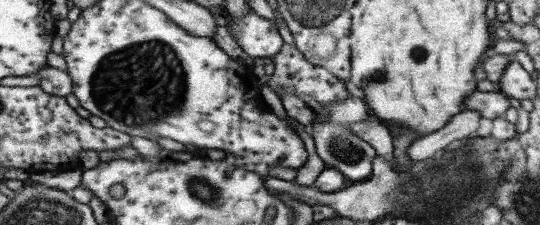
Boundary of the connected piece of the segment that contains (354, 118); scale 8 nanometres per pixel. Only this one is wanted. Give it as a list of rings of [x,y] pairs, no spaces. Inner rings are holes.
[[[352,95],[346,101],[328,105],[326,110],[330,112],[330,115],[320,115],[318,110],[315,110],[315,118],[311,124],[314,128],[314,133],[311,136],[317,155],[327,166],[340,169],[351,180],[356,182],[368,180],[373,176],[375,160],[379,153],[370,142],[366,142],[351,129],[354,123],[370,120],[374,116],[368,102],[364,98],[356,98]]]

